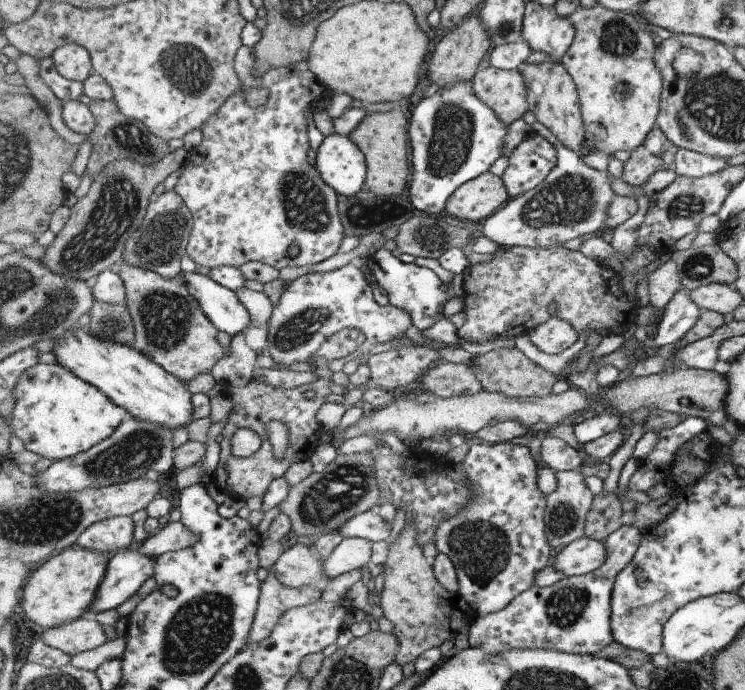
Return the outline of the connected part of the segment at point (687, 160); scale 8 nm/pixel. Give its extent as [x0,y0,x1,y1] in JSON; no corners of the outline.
[673,148,727,178]

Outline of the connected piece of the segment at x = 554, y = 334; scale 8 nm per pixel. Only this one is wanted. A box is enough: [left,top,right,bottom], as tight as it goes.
[530,317,577,354]

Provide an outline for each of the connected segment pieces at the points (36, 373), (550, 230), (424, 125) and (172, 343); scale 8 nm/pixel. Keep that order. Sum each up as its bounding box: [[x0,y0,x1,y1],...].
[[10,364,128,461],[483,145,619,249],[408,82,508,216],[117,262,224,380]]

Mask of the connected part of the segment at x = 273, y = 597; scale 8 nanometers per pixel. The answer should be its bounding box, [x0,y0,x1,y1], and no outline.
[248,564,321,644]

